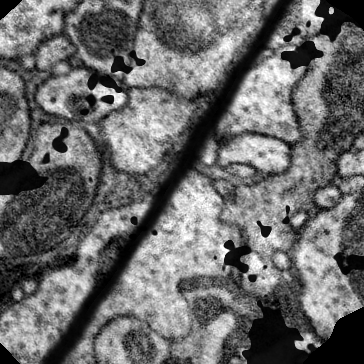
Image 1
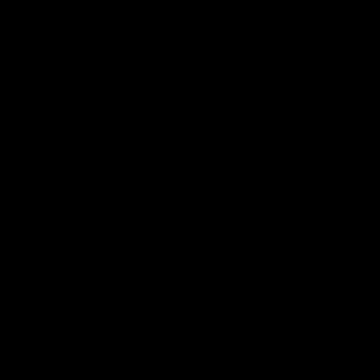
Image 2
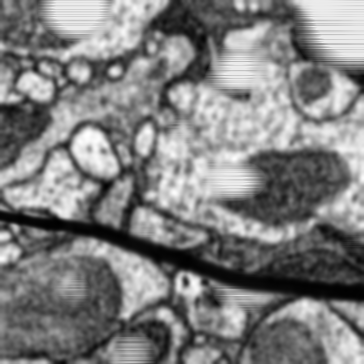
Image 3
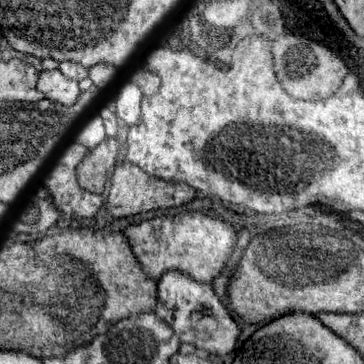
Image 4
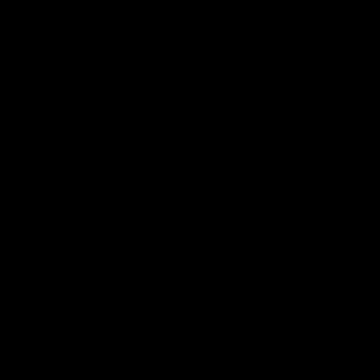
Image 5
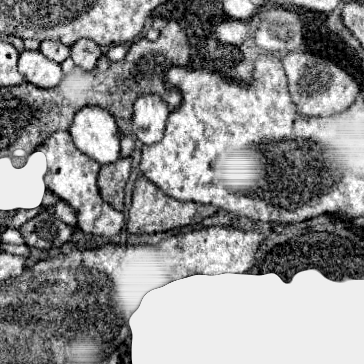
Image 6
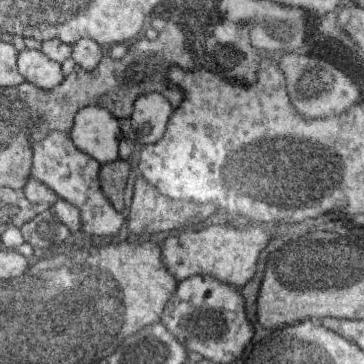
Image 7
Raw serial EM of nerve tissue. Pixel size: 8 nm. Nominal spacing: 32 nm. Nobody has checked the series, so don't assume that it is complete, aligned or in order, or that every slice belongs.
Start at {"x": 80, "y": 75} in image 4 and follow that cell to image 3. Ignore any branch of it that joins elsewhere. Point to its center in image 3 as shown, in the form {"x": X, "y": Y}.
{"x": 50, "y": 69}

